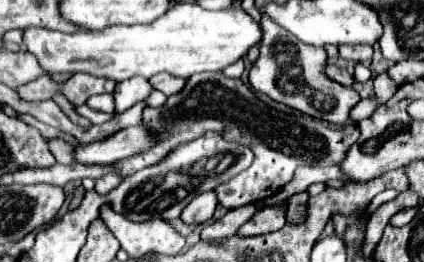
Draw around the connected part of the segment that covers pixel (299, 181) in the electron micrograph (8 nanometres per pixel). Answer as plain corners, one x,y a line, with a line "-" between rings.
299,167
293,181
285,189
281,189
277,195
265,199
264,207
280,201
283,197
295,195
297,191
307,191
311,183
329,183
329,181
341,181
346,184
349,178
339,167

